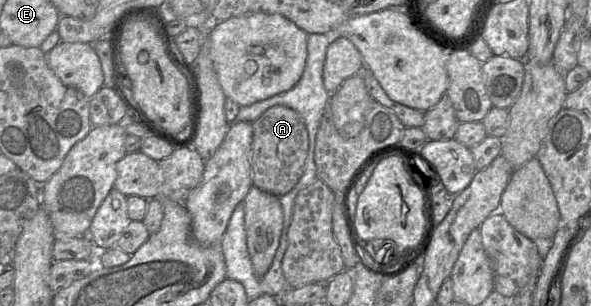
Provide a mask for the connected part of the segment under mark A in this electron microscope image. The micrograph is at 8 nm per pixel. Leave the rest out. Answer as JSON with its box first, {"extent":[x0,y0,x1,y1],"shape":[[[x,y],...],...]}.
{"extent":[251,105,309,197],"shape":[[[278,105],[252,122],[251,167],[253,186],[281,197],[290,192],[304,173],[309,148],[305,123],[295,110]]]}

